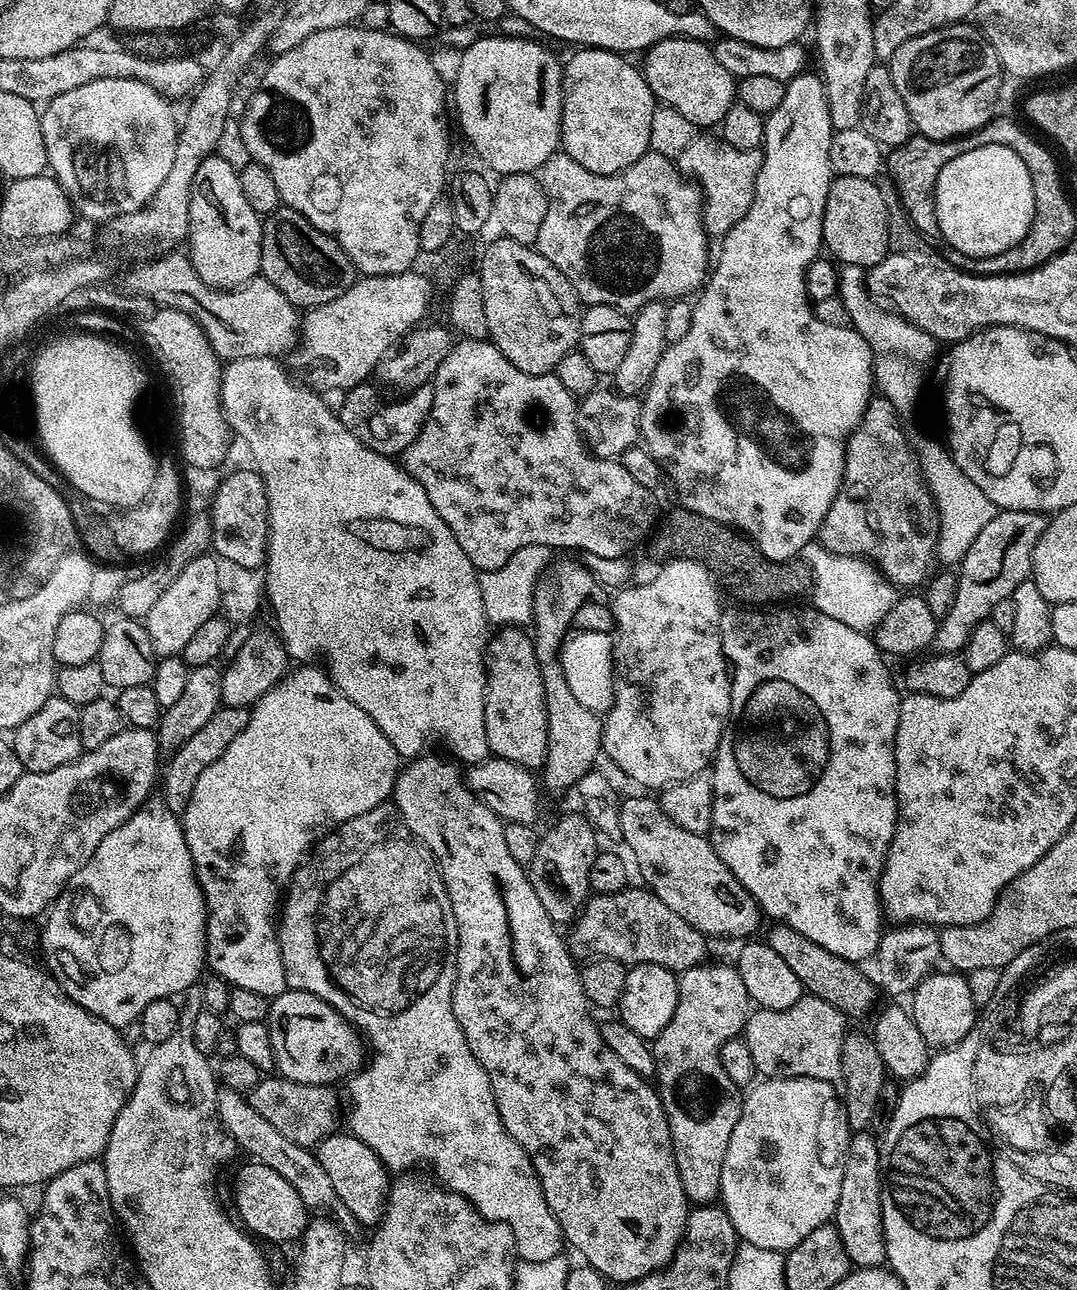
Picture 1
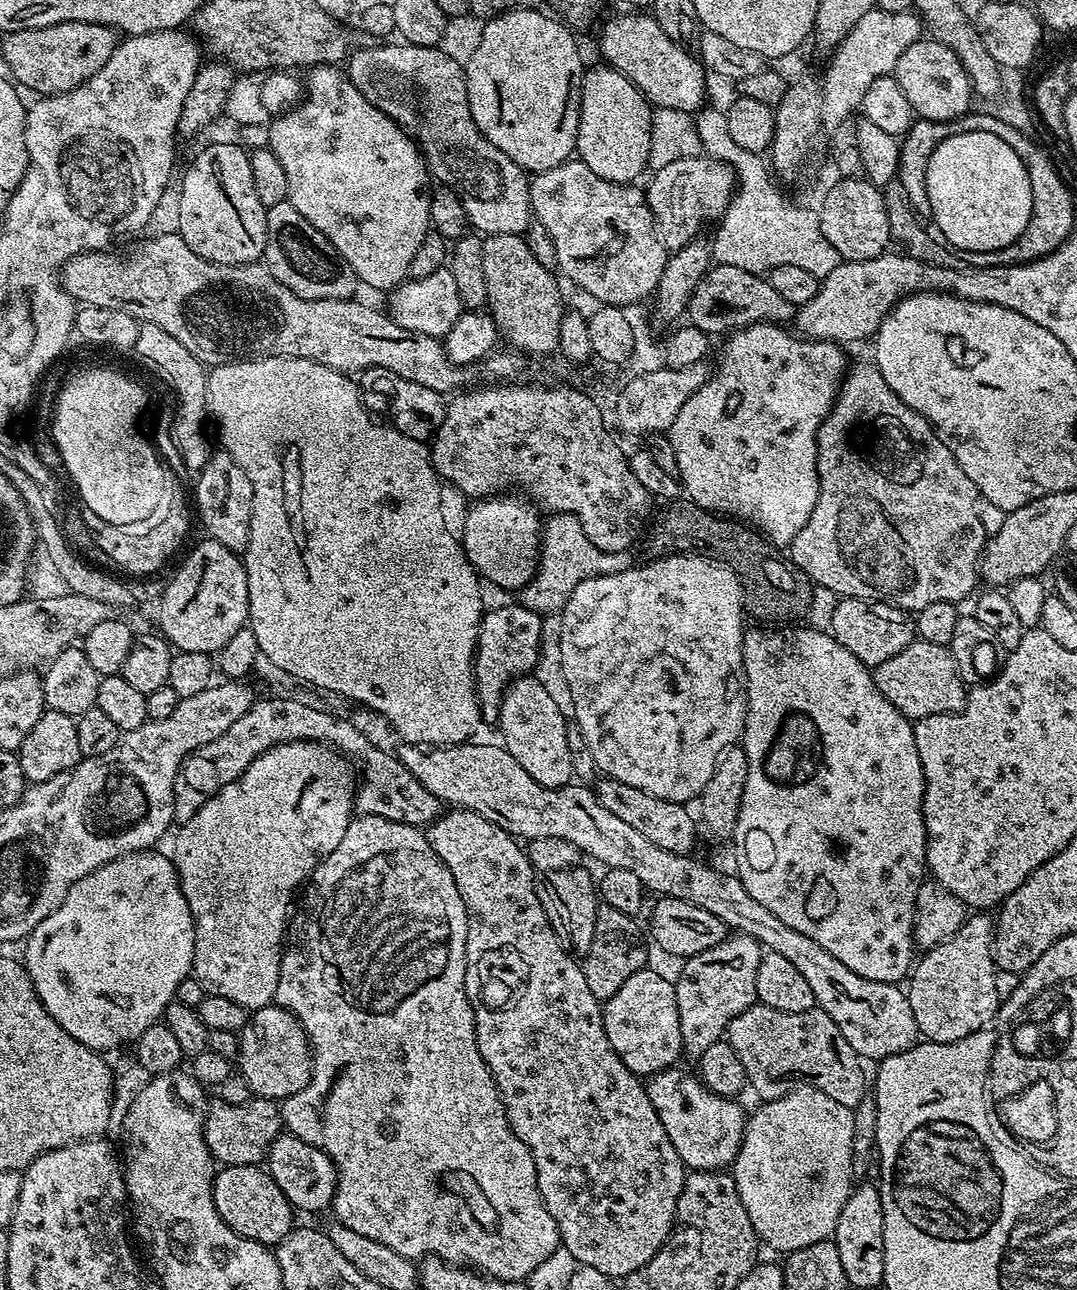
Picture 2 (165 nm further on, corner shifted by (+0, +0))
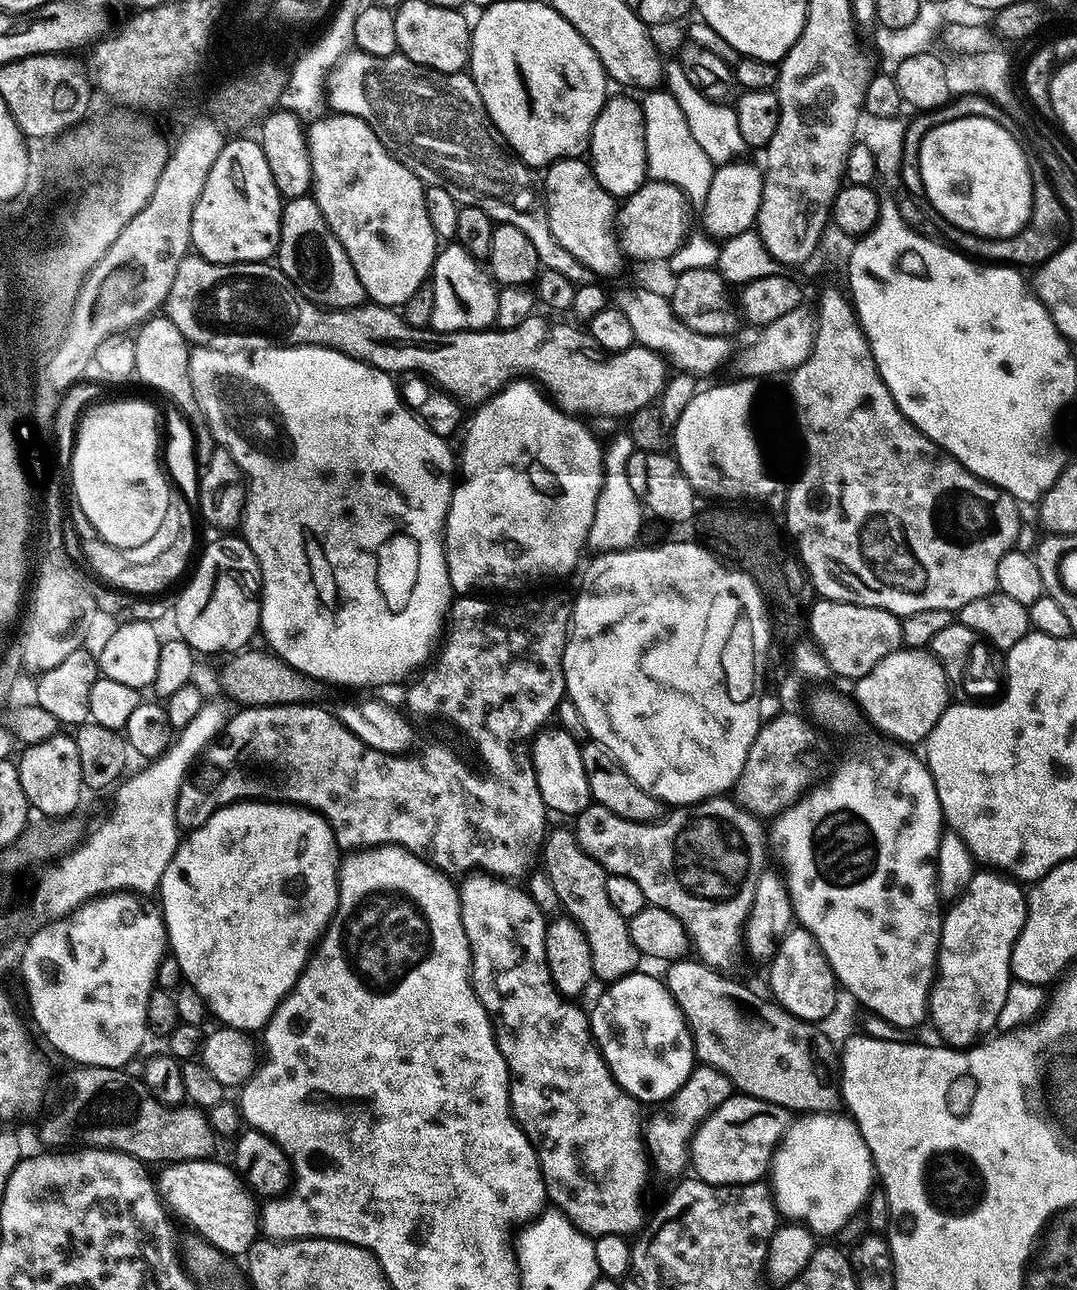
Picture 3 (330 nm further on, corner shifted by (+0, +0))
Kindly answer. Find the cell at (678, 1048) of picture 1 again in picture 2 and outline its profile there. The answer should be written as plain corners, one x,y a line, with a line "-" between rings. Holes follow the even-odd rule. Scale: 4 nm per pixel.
734,934
718,946
710,946
710,950
685,959
679,965
680,977
675,977
674,983
685,1057
699,1058
713,1042
718,1042
727,1033
730,1022
738,1018
742,1010
757,1003
758,962
761,955
759,941
743,934

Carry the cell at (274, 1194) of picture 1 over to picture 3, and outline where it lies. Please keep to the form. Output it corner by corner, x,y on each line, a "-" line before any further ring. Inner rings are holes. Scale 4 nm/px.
219,1159
210,1160
184,1160
180,1164
168,1164
161,1167
158,1172
158,1191
167,1207
173,1213
177,1212
182,1219
186,1220
195,1230
195,1233
204,1240
210,1242
229,1258
243,1257
248,1247
261,1235
260,1213
261,1209
256,1208
257,1197
251,1188
242,1179
235,1167
219,1164

